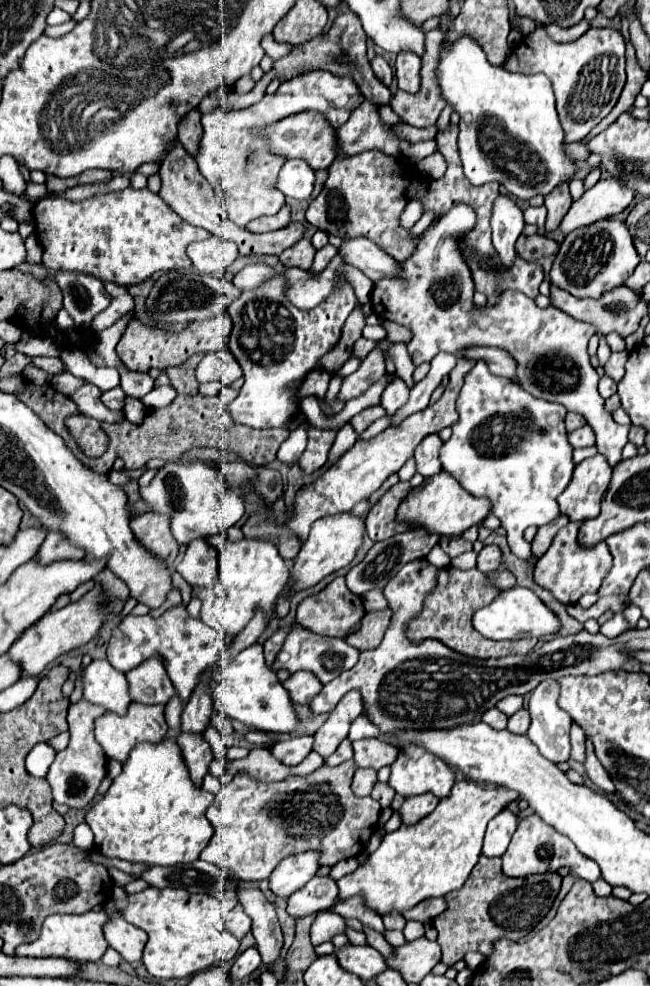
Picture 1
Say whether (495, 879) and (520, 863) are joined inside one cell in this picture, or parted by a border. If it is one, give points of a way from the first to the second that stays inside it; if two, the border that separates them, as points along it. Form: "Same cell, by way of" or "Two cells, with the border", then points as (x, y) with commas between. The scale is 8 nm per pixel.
Two cells, with the border (502, 858), (502, 871), (504, 872), (504, 875), (507, 875), (508, 877), (529, 877), (537, 874), (550, 874), (558, 872)

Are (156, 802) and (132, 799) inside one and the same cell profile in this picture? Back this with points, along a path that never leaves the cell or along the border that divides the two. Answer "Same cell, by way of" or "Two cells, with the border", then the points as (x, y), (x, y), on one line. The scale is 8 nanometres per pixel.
Same cell, by way of (144, 801)

